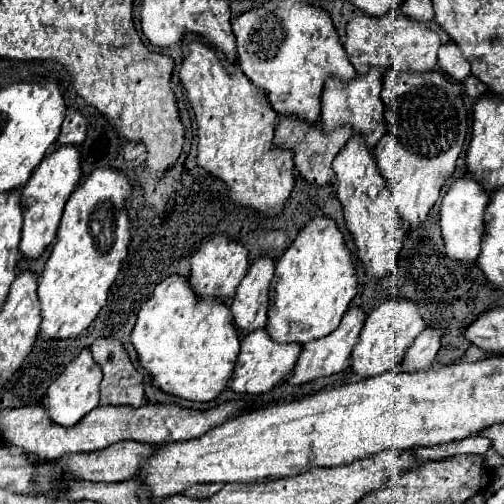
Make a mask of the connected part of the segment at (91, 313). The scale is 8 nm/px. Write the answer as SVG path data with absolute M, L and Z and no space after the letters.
M95 168L83 184L77 186L77 190L69 196L63 218L57 232L57 242L53 246L53 252L43 268L43 274L39 278L39 300L41 300L41 336L43 338L73 338L79 336L99 314L99 310L105 306L109 288L119 276L121 262L129 254L129 242L131 242L131 220L125 208L127 198L133 194L133 186L129 182L129 176L123 170L117 168Z

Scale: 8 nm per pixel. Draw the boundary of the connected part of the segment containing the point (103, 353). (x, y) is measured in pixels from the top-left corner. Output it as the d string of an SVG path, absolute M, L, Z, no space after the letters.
M97 338L91 352L95 362L103 368L99 404L141 406L145 402L143 374L131 364L123 344L117 338Z

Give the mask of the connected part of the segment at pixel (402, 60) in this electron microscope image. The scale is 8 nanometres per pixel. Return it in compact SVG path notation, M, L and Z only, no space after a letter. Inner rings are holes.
M397 10L385 16L355 16L347 24L347 40L343 46L359 74L367 72L369 66L391 66L395 72L427 72L437 66L437 50L447 40L447 32L443 32L435 20L415 22L407 16L401 16L401 12Z

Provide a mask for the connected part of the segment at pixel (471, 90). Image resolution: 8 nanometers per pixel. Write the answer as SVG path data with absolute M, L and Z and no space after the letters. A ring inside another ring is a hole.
M471 74L471 76L469 76L469 80L463 84L463 90L467 92L467 96L477 98L477 96L481 96L487 88L485 88L485 84L483 84L479 78L475 78L475 76Z

